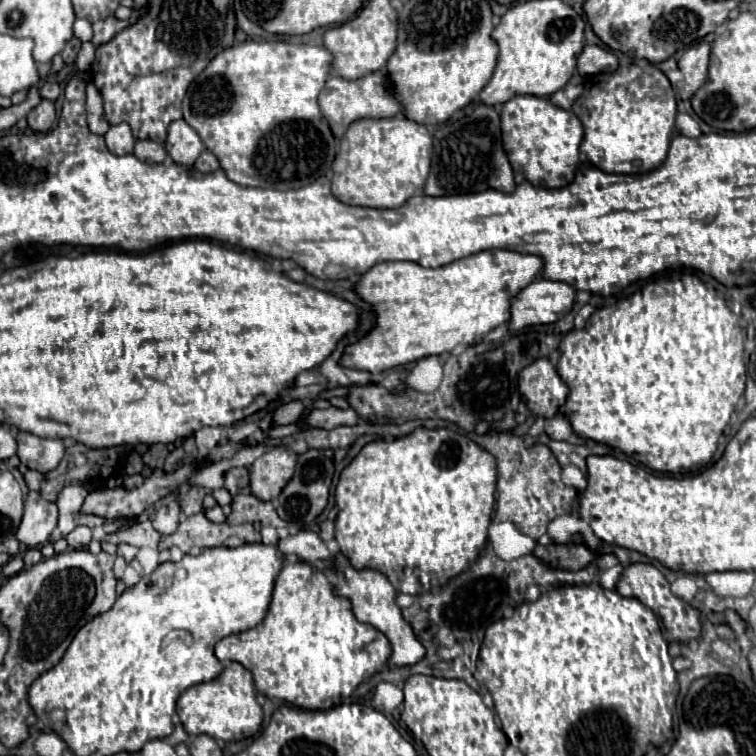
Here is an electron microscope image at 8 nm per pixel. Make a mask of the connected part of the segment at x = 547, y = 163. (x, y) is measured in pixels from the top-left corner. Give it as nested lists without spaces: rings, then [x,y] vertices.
[[[517,95],[511,101],[503,105],[501,111],[501,137],[503,137],[503,149],[511,161],[511,167],[515,173],[523,173],[527,181],[531,181],[537,187],[565,187],[573,181],[575,167],[579,161],[579,145],[583,141],[583,125],[577,119],[573,111],[561,109],[553,105],[547,97],[535,97],[535,95]]]

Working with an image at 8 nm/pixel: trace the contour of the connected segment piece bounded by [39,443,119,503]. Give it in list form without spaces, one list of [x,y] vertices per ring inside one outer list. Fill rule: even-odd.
[[[75,443],[67,447],[59,467],[45,475],[39,493],[43,499],[55,503],[63,487],[105,479],[117,469],[117,465],[117,449],[89,449],[83,443]]]

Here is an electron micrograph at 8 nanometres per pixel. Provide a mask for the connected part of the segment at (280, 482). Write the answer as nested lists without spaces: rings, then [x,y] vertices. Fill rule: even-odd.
[[[275,447],[263,453],[249,467],[251,473],[251,493],[261,501],[275,499],[283,485],[293,477],[297,455],[285,447]]]

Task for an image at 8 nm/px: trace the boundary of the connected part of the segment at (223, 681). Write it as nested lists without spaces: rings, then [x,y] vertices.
[[[229,663],[221,675],[209,683],[189,687],[177,701],[179,719],[189,735],[209,735],[221,741],[241,741],[259,731],[263,711],[255,701],[251,671],[239,663]]]

